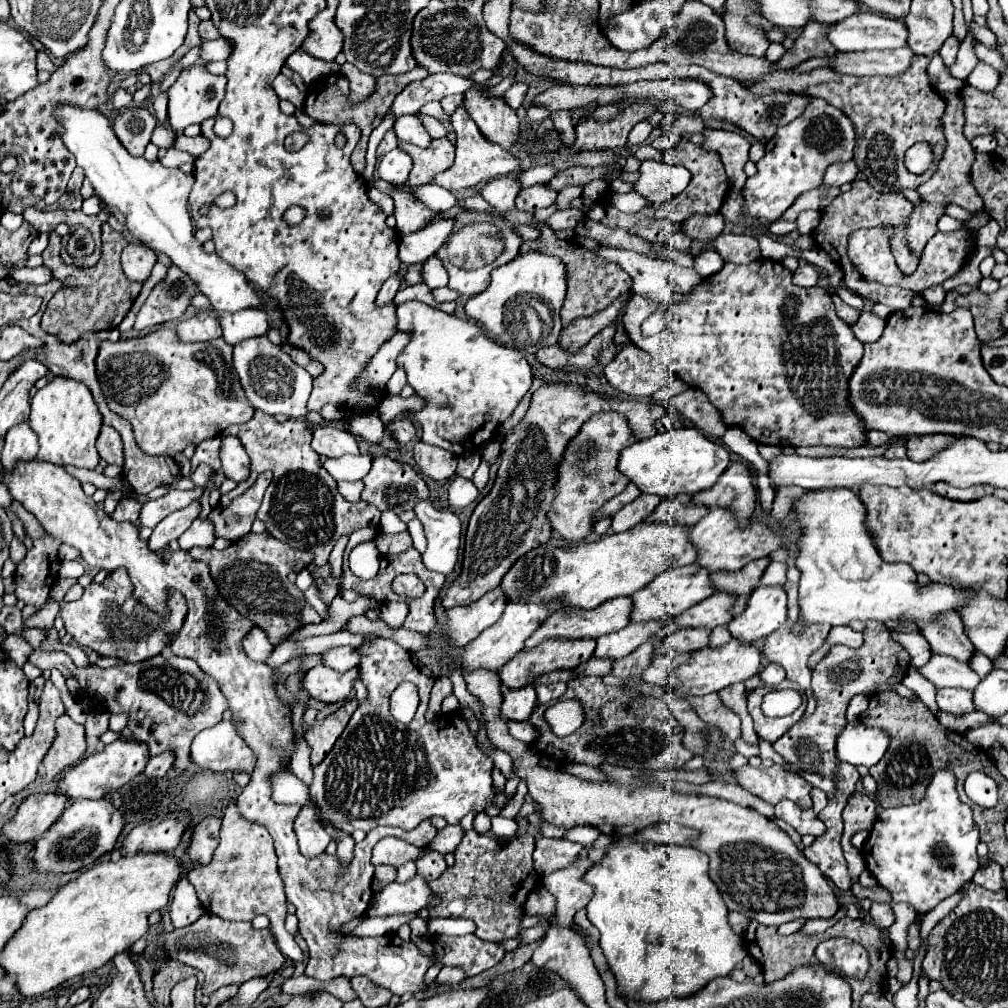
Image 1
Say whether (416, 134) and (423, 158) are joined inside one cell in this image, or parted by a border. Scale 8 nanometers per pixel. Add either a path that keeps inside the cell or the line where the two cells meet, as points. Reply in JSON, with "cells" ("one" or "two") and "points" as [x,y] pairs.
{"cells":"two","points":[[399,142],[405,142],[405,144],[417,145],[417,148],[427,149],[431,145],[433,139]]}

